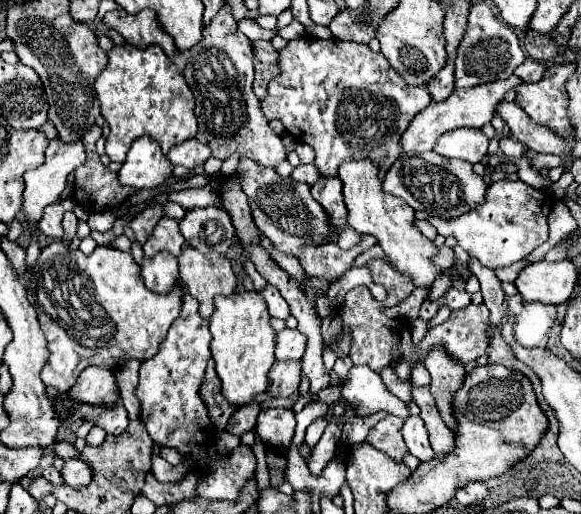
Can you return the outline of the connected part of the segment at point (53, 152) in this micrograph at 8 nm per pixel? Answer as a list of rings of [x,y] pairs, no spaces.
[[[59,138],[51,140],[47,150],[45,150],[45,162],[37,168],[37,170],[29,170],[23,178],[25,178],[25,192],[23,192],[23,208],[21,214],[23,218],[23,230],[25,232],[37,232],[37,224],[43,216],[45,206],[55,204],[61,200],[61,192],[67,186],[67,176],[85,162],[85,150],[83,144],[77,142],[75,146],[67,146],[65,142],[59,142]]]

